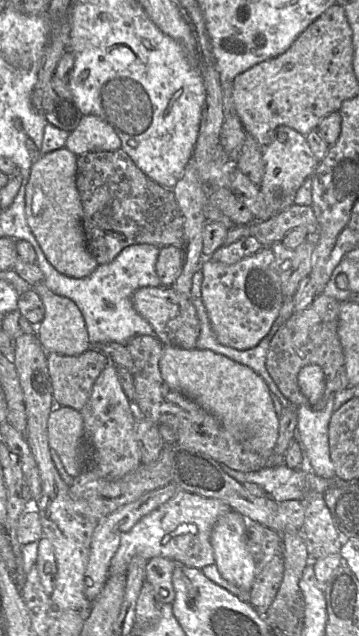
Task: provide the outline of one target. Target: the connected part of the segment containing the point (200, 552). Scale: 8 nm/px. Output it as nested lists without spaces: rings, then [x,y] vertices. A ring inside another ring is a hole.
[[[178,492],[156,510],[141,518],[121,539],[119,549],[109,568],[111,576],[126,575],[135,556],[146,560],[154,557],[171,559],[178,564],[203,569],[215,565],[210,537],[217,520],[231,507],[225,502],[189,492]]]

